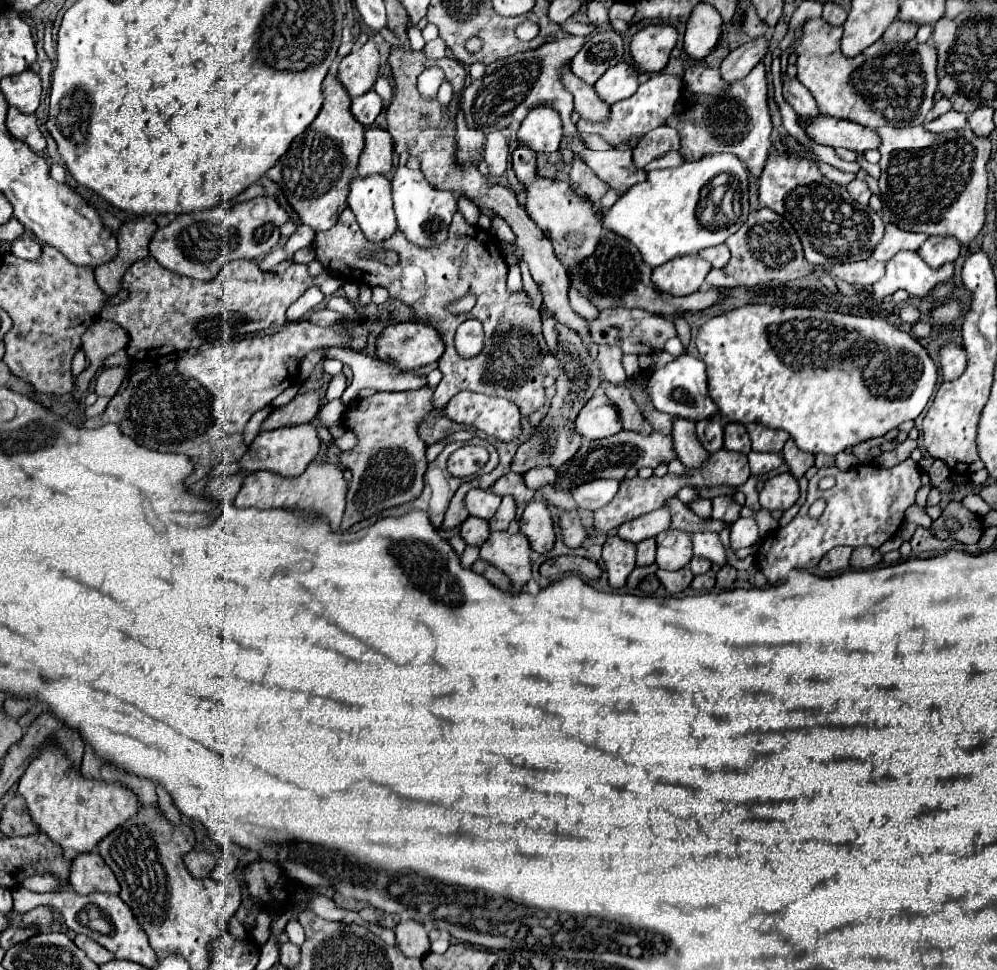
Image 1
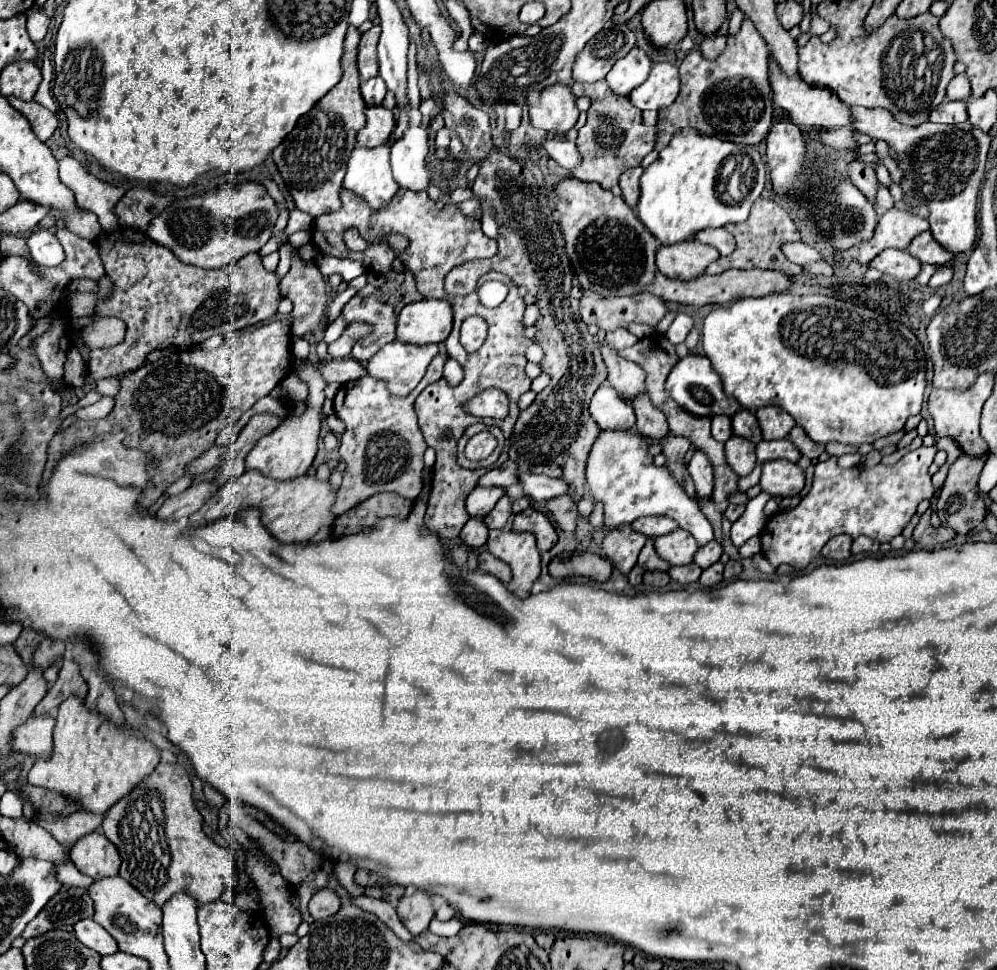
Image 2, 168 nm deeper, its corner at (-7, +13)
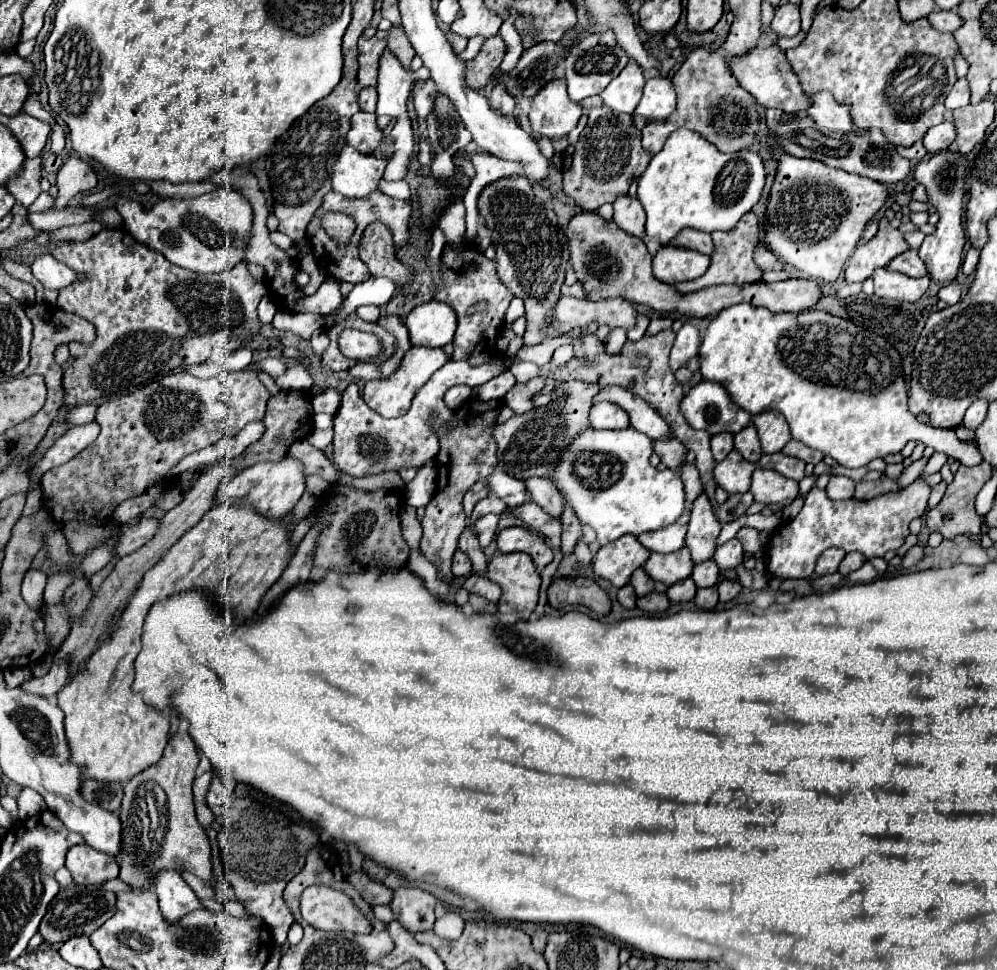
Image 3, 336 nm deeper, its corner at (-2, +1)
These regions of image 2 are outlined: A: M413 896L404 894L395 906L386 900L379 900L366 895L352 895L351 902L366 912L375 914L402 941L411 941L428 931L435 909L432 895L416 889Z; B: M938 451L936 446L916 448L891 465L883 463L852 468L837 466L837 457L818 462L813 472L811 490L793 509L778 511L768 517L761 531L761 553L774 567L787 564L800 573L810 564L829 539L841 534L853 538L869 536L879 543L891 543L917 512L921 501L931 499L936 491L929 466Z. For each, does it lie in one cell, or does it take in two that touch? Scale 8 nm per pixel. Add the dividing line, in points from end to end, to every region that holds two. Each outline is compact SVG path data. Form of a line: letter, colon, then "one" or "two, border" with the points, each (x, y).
A: two, border (395, 906), (398, 918), (414, 936)
B: one

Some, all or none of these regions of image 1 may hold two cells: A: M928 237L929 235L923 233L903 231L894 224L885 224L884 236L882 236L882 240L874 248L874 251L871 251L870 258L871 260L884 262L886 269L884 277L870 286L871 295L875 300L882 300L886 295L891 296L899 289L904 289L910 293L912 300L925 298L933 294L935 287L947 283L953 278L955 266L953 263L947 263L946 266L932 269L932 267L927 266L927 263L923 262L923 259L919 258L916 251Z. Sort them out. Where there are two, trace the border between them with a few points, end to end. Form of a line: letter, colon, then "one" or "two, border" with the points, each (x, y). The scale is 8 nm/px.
A: two, border (915, 251), (900, 250), (884, 263)

